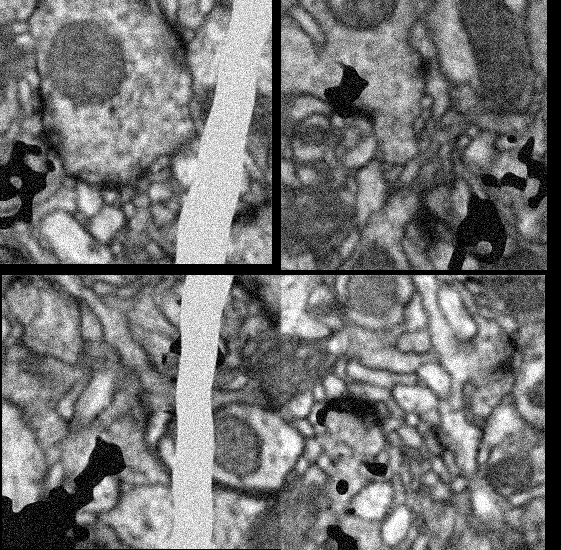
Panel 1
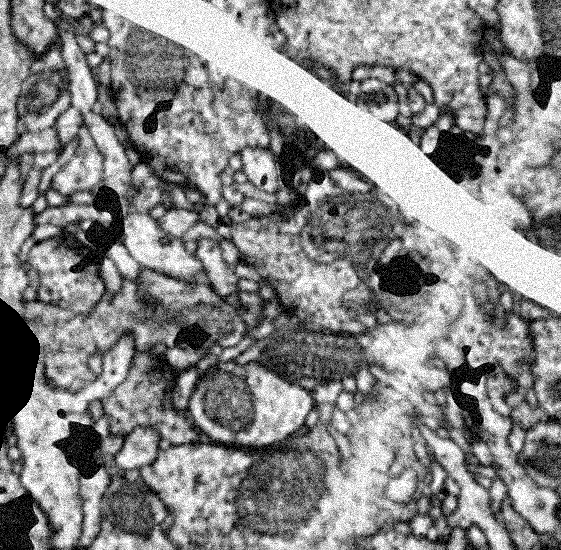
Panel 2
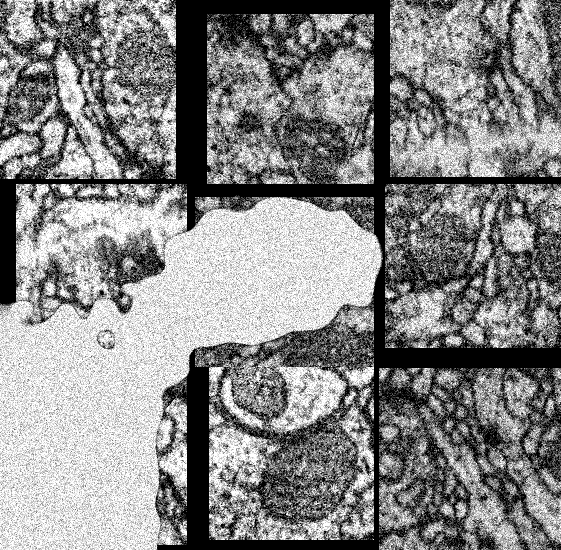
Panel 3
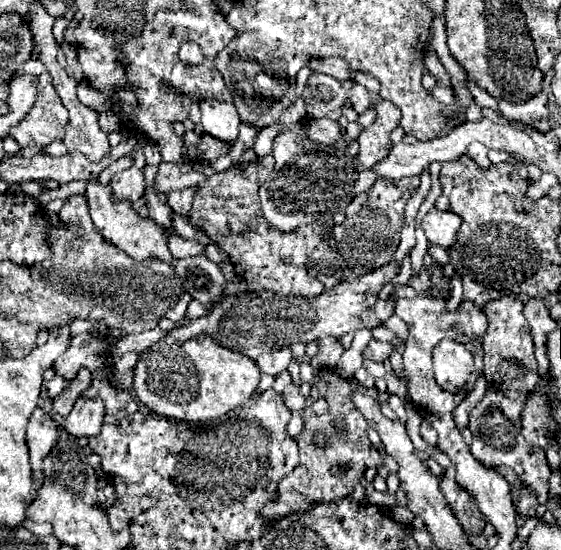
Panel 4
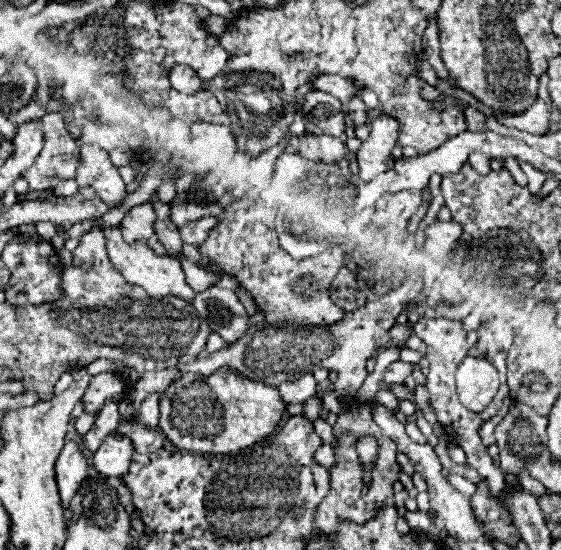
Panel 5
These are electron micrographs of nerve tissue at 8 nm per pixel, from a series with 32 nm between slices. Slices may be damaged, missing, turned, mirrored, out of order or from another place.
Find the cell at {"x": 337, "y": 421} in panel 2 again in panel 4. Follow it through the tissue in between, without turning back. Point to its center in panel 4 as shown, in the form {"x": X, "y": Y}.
{"x": 297, "y": 402}

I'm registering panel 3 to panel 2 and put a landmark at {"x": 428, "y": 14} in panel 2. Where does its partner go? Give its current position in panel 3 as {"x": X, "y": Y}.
{"x": 440, "y": 32}

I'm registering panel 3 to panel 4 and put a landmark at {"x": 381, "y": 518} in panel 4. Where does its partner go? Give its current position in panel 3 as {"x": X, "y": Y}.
{"x": 449, "y": 544}

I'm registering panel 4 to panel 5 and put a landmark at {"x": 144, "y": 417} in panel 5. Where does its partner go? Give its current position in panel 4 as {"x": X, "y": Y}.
{"x": 119, "y": 380}

